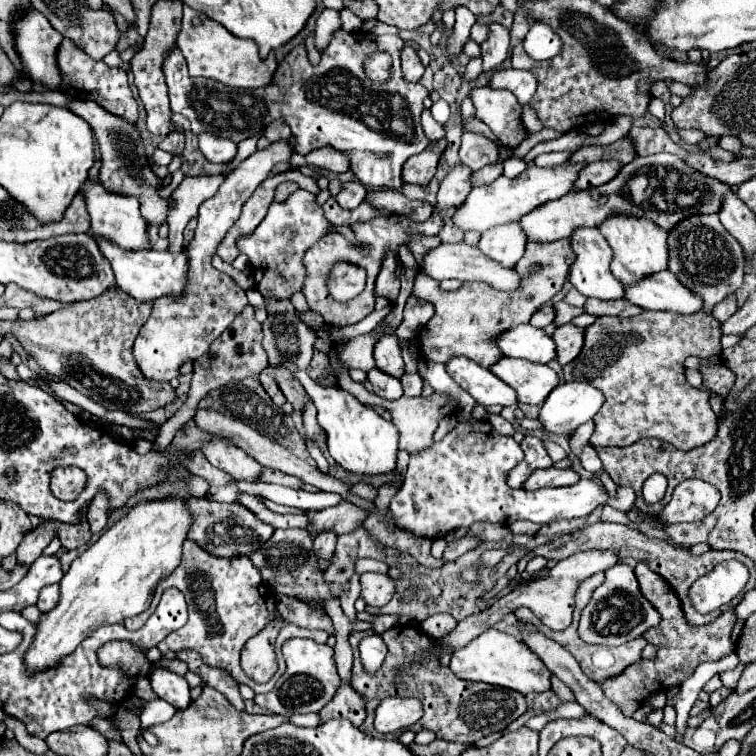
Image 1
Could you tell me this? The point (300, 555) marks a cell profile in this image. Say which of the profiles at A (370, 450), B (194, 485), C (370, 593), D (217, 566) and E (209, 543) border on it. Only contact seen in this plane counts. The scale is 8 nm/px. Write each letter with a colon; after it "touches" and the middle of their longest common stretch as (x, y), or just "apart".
A: apart
B: apart
C: apart
D: touches (261, 576)
E: touches (262, 544)

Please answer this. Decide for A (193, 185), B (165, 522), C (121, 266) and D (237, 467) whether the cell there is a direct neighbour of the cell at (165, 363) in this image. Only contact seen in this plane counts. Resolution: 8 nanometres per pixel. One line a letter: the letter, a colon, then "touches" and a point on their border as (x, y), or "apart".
A: touches (211, 195)
B: apart
C: touches (185, 286)
D: apart

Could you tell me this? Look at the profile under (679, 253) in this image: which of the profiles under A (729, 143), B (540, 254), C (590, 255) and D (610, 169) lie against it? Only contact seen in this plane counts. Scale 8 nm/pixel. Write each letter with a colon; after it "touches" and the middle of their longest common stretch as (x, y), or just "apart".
A: apart
B: apart
C: apart
D: apart

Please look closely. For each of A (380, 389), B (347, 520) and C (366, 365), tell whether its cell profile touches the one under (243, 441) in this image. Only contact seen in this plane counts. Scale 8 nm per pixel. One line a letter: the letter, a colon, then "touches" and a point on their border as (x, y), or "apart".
A: apart
B: touches (356, 505)
C: apart

